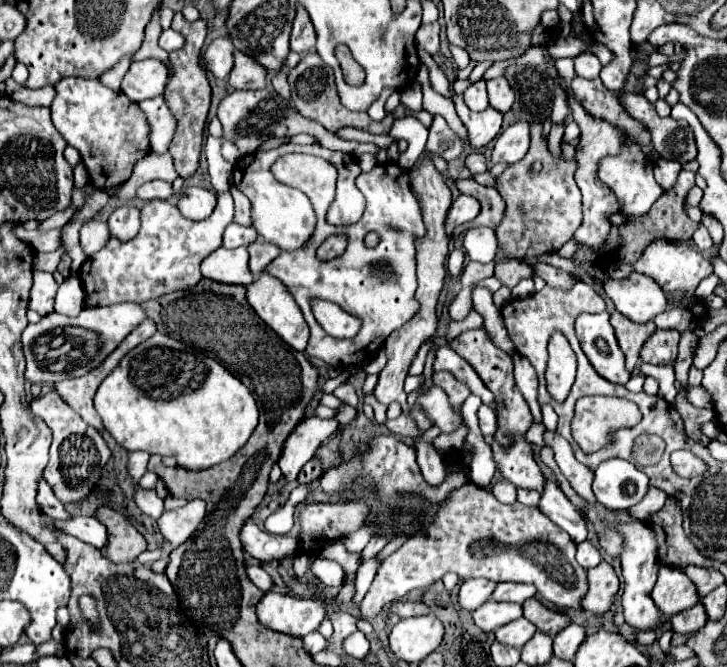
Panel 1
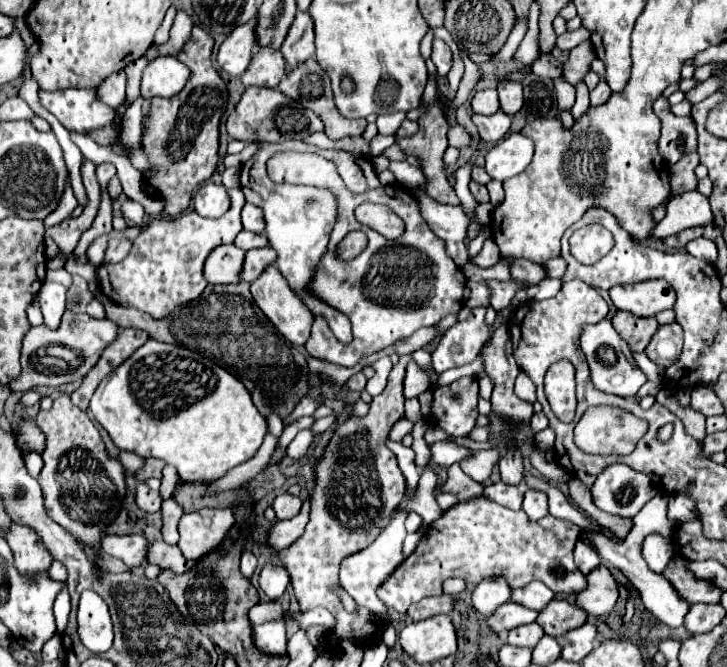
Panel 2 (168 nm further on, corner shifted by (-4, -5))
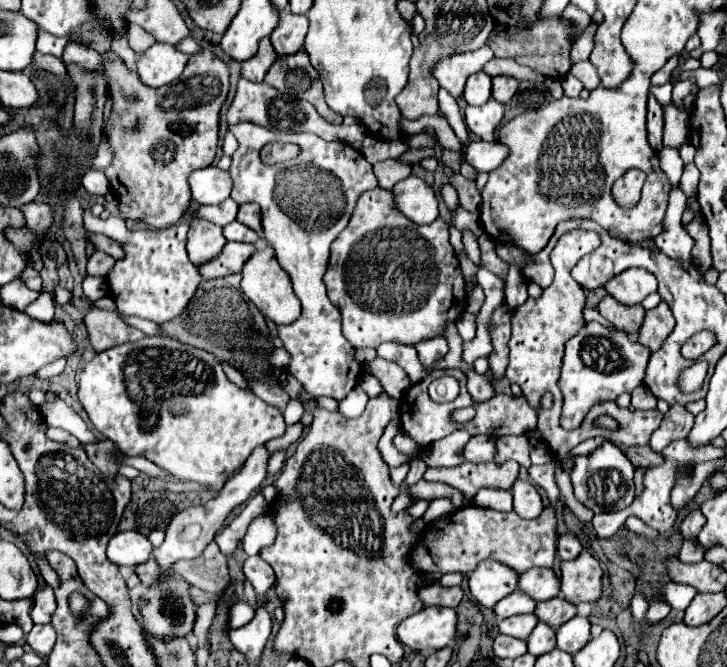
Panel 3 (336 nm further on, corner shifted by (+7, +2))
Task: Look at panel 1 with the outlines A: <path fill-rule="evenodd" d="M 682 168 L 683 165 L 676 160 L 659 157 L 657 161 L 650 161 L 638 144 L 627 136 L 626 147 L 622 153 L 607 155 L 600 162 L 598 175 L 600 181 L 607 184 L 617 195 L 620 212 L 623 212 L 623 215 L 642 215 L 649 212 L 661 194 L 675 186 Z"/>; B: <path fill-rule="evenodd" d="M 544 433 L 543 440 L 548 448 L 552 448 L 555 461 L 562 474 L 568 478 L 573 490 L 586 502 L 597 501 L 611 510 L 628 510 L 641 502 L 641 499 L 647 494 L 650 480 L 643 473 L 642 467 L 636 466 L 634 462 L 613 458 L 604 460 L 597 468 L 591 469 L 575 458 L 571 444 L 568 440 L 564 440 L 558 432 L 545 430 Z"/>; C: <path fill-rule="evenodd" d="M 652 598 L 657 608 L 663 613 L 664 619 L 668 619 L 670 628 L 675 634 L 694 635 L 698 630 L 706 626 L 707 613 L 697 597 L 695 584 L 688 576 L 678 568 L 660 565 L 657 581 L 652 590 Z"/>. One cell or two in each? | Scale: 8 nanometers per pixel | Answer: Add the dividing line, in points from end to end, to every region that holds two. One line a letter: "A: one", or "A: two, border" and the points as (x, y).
A: two, border (653, 162), (654, 180), (664, 191)
B: two, border (594, 469), (591, 491), (596, 500)
C: two, border (699, 603), (697, 602), (674, 613), (668, 619)

